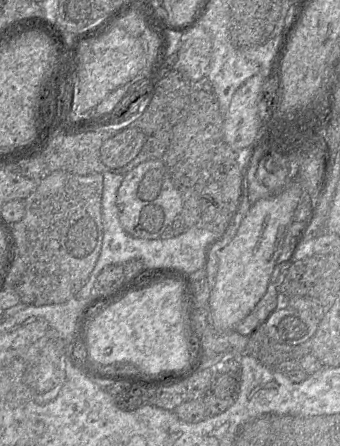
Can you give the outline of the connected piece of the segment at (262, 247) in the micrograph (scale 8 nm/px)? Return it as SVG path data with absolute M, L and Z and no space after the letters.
M296 184L271 197L256 201L241 221L236 235L219 252L217 275L209 297L212 324L216 330L234 330L265 294L301 197L302 186Z

